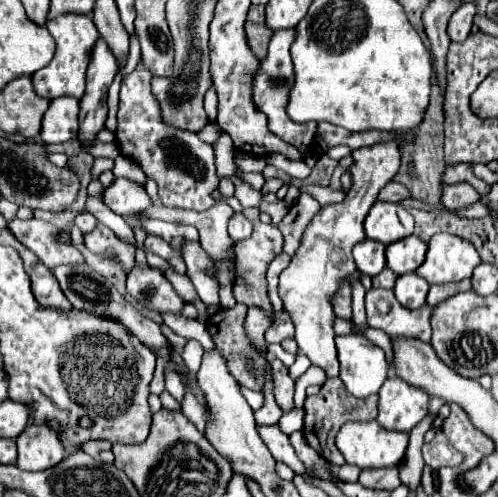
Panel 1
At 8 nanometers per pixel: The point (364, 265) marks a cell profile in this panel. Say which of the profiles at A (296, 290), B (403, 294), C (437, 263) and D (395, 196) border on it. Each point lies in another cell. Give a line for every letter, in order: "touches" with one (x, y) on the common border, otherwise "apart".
A: touches (352, 252)
B: apart
C: apart
D: apart

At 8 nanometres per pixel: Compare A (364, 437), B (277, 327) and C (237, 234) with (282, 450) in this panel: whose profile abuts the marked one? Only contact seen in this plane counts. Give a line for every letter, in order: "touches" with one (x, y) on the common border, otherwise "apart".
A: apart
B: apart
C: apart

